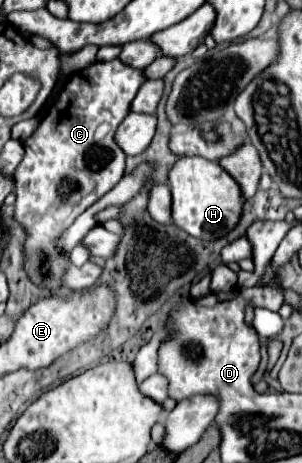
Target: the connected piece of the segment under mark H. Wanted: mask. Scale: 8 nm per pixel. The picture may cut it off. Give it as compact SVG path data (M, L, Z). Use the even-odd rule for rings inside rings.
M181 157L169 171L169 185L173 195L173 223L201 241L217 241L225 237L243 215L243 191L239 183L217 163L203 157Z

